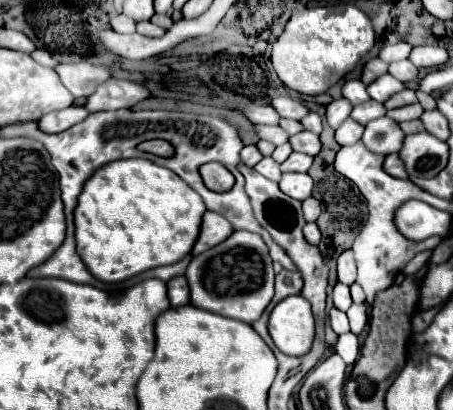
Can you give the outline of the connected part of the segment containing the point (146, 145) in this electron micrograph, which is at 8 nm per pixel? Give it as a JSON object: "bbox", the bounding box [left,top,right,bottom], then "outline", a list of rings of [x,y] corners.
{"bbox":[137,139,173,157],"outline":[[[153,139],[153,141],[143,141],[137,149],[153,153],[153,155],[161,155],[161,157],[171,157],[173,155],[173,145],[169,141],[163,139]]]}

